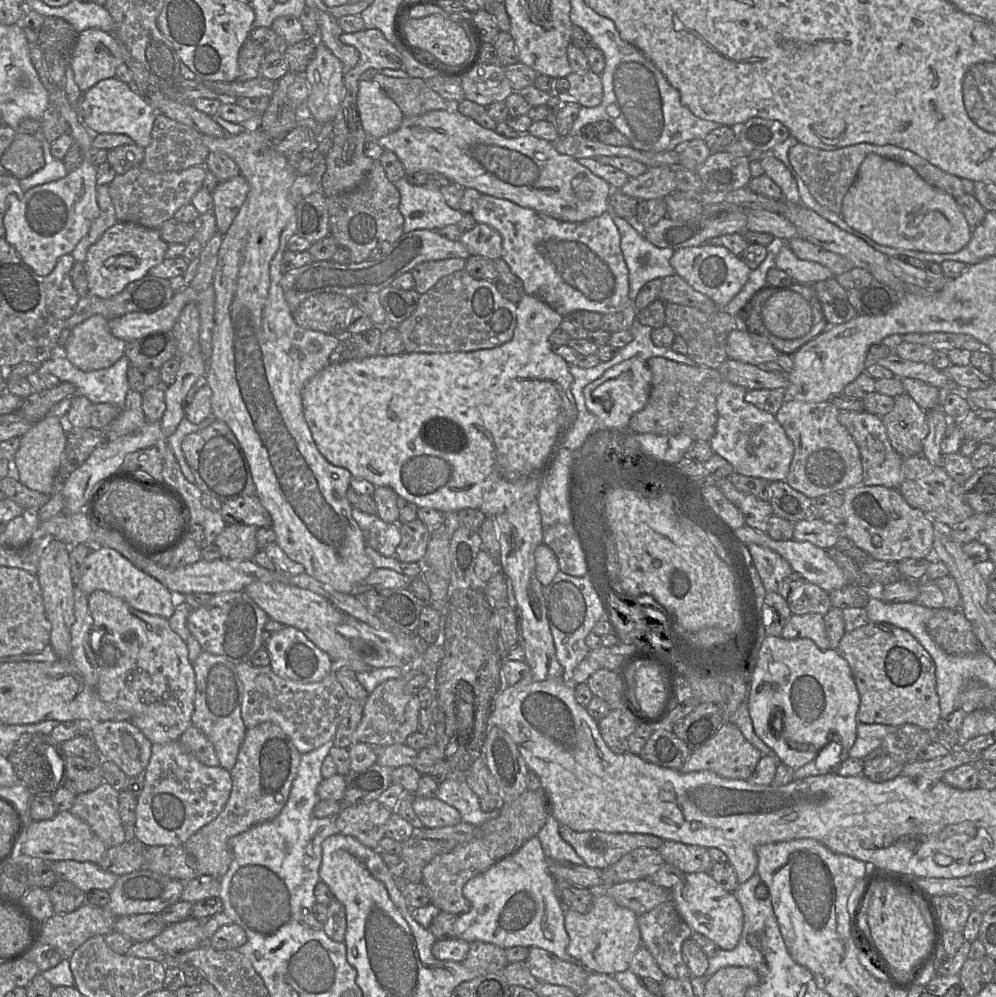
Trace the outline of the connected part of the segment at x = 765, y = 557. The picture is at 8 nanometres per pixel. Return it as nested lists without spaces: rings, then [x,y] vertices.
[[[745,544],[752,556],[766,592],[778,592],[782,581],[793,570],[790,564],[775,551],[757,544]]]

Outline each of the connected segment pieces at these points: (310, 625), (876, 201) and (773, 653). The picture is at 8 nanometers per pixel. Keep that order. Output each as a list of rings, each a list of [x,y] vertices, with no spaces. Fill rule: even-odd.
[[[254,582],[246,586],[243,592],[264,610],[270,619],[285,627],[290,626],[301,630],[313,644],[330,656],[336,667],[347,666],[355,673],[374,669],[355,652],[350,641],[337,631],[337,627],[345,621],[347,615],[324,597],[282,582]]]
[[[876,154],[867,155],[861,163],[856,180],[843,199],[841,217],[877,244],[926,253],[958,252],[968,244],[973,230],[951,195],[928,184],[910,166]]]
[[[766,635],[758,651],[758,660],[751,675],[748,711],[757,736],[770,747],[779,761],[797,769],[813,761],[831,741],[849,751],[857,736],[857,712],[860,696],[848,662],[837,649],[821,650],[809,638],[785,639]],[[778,714],[781,730],[776,731],[771,721]]]

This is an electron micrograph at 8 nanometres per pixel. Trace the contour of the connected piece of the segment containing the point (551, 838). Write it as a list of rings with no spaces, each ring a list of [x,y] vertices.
[[[550,815],[546,824],[537,833],[547,860],[566,860],[575,865],[584,865],[583,859],[559,834],[559,822]]]

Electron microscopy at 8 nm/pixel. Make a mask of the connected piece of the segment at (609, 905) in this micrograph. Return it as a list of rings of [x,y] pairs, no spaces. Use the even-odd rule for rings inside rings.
[[[605,894],[594,895],[592,907],[587,913],[566,910],[564,926],[569,937],[567,953],[592,972],[612,976],[629,969],[633,955],[642,945],[638,915],[619,906]]]

